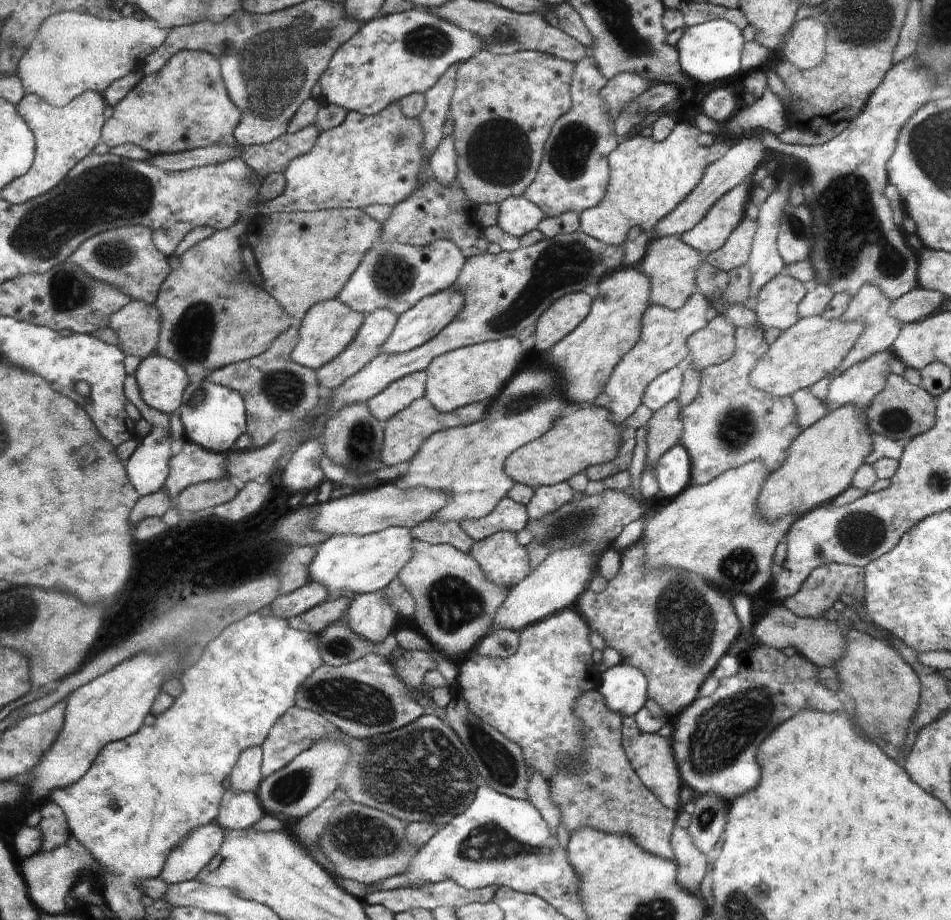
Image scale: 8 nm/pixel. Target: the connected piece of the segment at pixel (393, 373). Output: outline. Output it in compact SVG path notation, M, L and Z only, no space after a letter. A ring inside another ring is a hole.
M582 231L573 233L557 234L549 239L542 239L536 244L527 247L518 247L513 251L501 251L499 254L484 253L478 256L466 258L466 266L460 271L459 278L455 280L457 287L465 292L463 310L455 316L447 327L444 327L434 339L419 347L401 353L380 353L375 359L372 359L362 371L357 372L350 379L343 382L338 388L335 388L333 394L328 394L326 404L329 406L324 415L319 415L314 421L315 428L309 433L308 437L317 435L318 431L323 430L323 424L339 410L340 407L346 407L350 403L360 403L378 395L386 387L390 386L395 380L402 379L403 376L425 371L427 366L437 356L454 351L460 347L467 347L486 341L497 341L502 338L516 337L516 334L522 332L526 326L541 318L544 311L565 294L575 293L578 290L584 290L588 284L597 284L602 280L609 268L603 263L602 252L606 250L606 245Z

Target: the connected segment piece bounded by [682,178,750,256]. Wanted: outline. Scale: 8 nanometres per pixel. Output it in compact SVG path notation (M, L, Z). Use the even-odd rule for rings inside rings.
M750 178L726 191L682 239L698 252L710 255L718 251L742 222L744 206L750 196Z

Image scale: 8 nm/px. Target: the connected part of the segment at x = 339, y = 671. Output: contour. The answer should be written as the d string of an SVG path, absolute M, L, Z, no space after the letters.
M374 653L337 667L320 666L298 686L295 706L322 714L344 735L356 739L398 730L427 712L402 683L388 658Z

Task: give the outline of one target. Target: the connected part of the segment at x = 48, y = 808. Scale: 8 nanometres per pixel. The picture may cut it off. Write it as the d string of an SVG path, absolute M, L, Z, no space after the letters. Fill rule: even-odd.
M52 799L41 804L42 820L40 826L45 834L45 845L42 851L54 851L62 847L73 836L67 812Z

